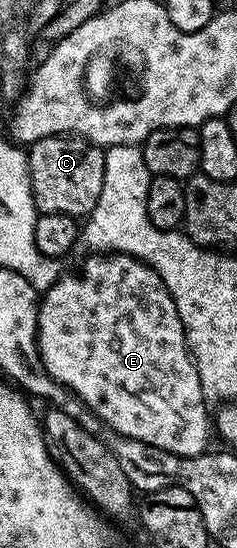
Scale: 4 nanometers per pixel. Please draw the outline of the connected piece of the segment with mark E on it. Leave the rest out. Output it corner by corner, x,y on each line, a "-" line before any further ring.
115,253
113,255
90,255
87,261
75,273
63,272
50,289
41,294
38,307
38,353
42,356
44,367
53,381
59,381
66,388
73,391
84,404
94,412
100,420
117,433
124,433
132,439
140,439
140,443
148,443
152,447
160,447
169,453
181,457
198,457
207,452
212,437
212,417
206,414
208,397
201,393
200,375
194,366
194,358
190,356
190,349
186,345
186,332
180,323
180,315
176,311
176,303
172,303
172,295
168,295
168,287
164,287
164,279
155,269
137,261
129,253

